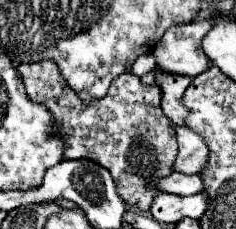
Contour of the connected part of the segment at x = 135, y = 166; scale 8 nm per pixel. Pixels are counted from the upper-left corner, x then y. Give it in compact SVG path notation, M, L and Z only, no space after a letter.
M53 60L19 64L17 72L23 78L29 100L51 112L51 120L65 140L63 158L85 158L101 164L111 172L117 184L117 194L123 202L147 212L157 192L147 190L145 184L149 180L169 176L173 172L173 160L177 158L175 128L161 112L161 88L155 84L145 86L131 72L123 72L113 80L105 98L85 102L65 86L65 80L61 80L59 68Z

